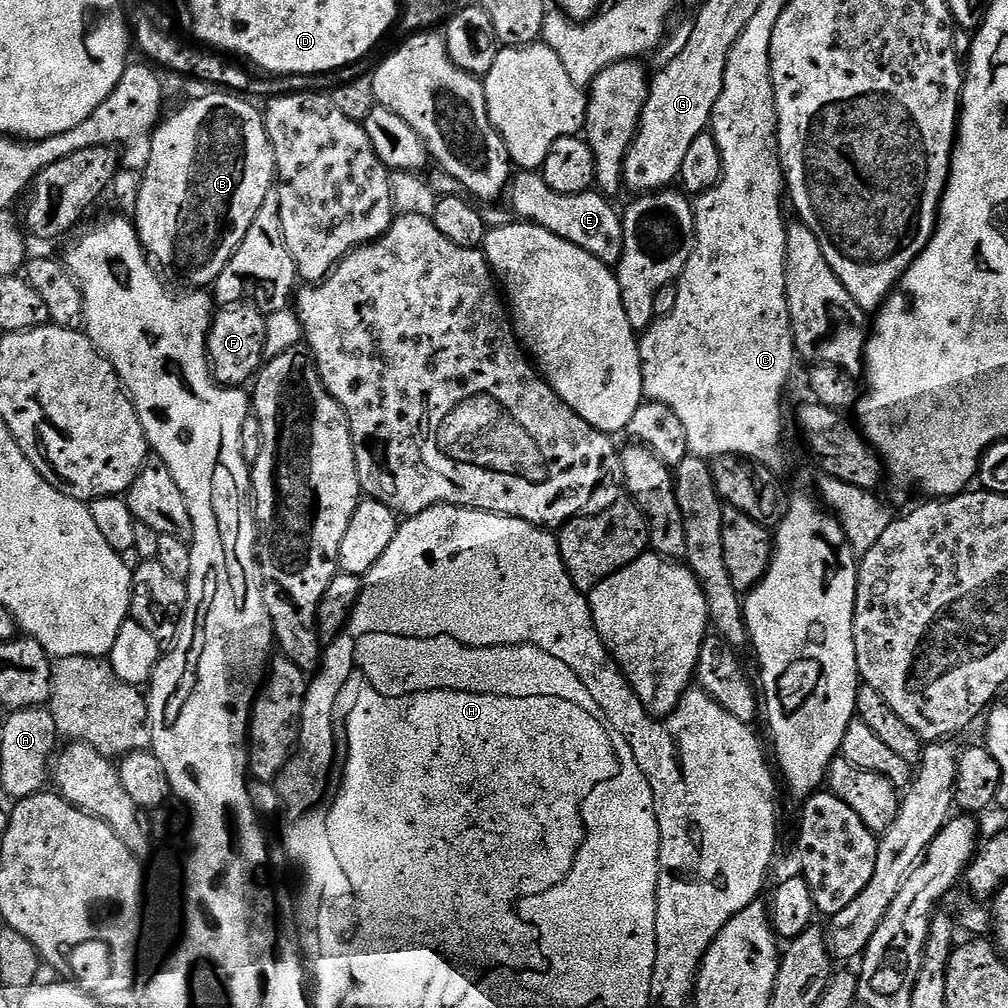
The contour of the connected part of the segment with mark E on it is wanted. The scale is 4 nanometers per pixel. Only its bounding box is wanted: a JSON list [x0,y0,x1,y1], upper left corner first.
[510,170,624,264]

